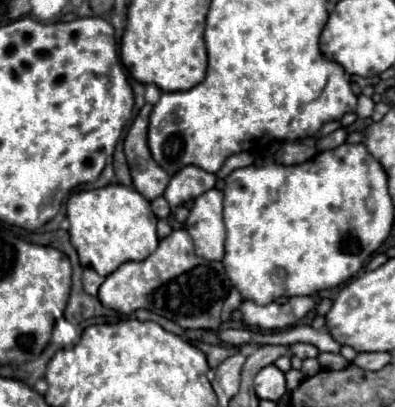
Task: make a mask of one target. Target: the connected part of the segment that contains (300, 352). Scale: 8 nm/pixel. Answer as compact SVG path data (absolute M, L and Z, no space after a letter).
M296 343L296 345L290 347L290 351L292 351L292 355L296 355L296 357L300 357L300 359L318 357L318 353L320 353L320 351L318 351L314 345L310 345L310 343Z

